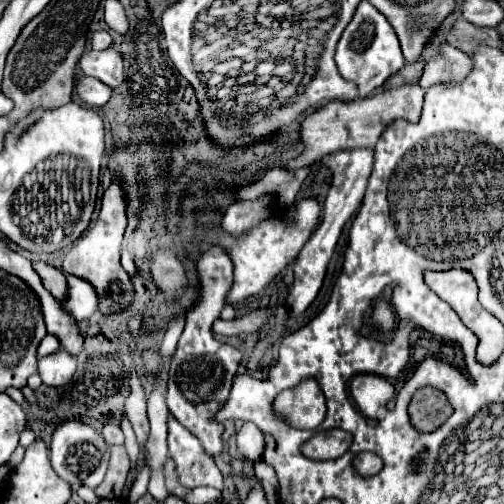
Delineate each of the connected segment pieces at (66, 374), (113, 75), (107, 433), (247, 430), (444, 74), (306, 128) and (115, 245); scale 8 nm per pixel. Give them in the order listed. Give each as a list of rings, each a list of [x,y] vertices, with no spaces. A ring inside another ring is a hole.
[[[65,349],[39,357],[39,375],[45,385],[51,385],[51,387],[67,385],[73,379],[75,369],[77,369],[77,361]]]
[[[113,47],[105,49],[105,51],[83,53],[79,67],[87,77],[97,77],[99,81],[103,81],[105,85],[109,85],[113,89],[119,87],[125,77],[123,75],[123,57]]]
[[[105,425],[103,429],[101,429],[101,435],[109,441],[109,445],[123,445],[123,441],[125,441],[125,437],[123,437],[123,431],[117,427],[117,425]]]
[[[243,423],[237,433],[237,445],[243,457],[257,461],[263,455],[263,445],[265,445],[263,433],[257,429],[255,423]]]
[[[445,45],[441,55],[427,63],[419,85],[423,89],[429,89],[435,83],[459,83],[471,73],[471,69],[473,69],[473,61],[469,55],[461,53],[455,47]]]
[[[403,85],[397,89],[387,89],[379,95],[367,97],[367,99],[331,101],[331,103],[319,107],[315,113],[311,113],[303,121],[301,137],[305,143],[305,151],[297,159],[291,160],[287,169],[295,171],[299,167],[305,167],[305,165],[321,159],[323,155],[329,155],[329,153],[341,151],[341,149],[359,149],[359,147],[373,149],[377,139],[381,137],[383,129],[391,121],[395,121],[395,119],[419,121],[423,95],[425,95],[425,91],[419,85]]]
[[[113,179],[113,183],[109,185],[109,189],[105,191],[105,197],[101,201],[101,213],[99,213],[95,227],[89,233],[85,233],[83,237],[79,237],[79,241],[75,241],[75,245],[71,245],[71,249],[67,251],[65,261],[63,261],[65,273],[81,277],[95,287],[97,297],[99,297],[99,313],[101,315],[125,311],[133,297],[133,281],[129,279],[129,275],[125,273],[125,269],[119,263],[121,239],[123,239],[123,233],[127,227],[125,207],[127,205],[125,205],[125,197],[123,197],[123,185],[117,179]],[[113,283],[117,283],[117,287],[111,287]]]

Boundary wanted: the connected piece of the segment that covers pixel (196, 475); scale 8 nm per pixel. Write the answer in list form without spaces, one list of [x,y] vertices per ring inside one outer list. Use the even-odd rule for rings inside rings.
[[[169,417],[169,455],[177,463],[177,475],[183,487],[215,487],[221,489],[221,471],[215,461],[203,451],[199,439],[179,425],[175,417]]]

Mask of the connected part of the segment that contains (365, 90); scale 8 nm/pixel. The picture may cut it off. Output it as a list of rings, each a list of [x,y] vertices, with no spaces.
[[[363,1],[357,7],[353,21],[343,31],[335,53],[335,63],[343,79],[357,83],[359,97],[367,97],[373,89],[381,87],[393,73],[397,73],[405,65],[395,31],[369,1]]]

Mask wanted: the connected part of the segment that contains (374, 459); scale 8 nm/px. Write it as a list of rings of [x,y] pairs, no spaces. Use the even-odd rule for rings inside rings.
[[[359,453],[359,455],[355,455],[353,465],[361,475],[373,475],[383,469],[383,459],[375,453]]]

